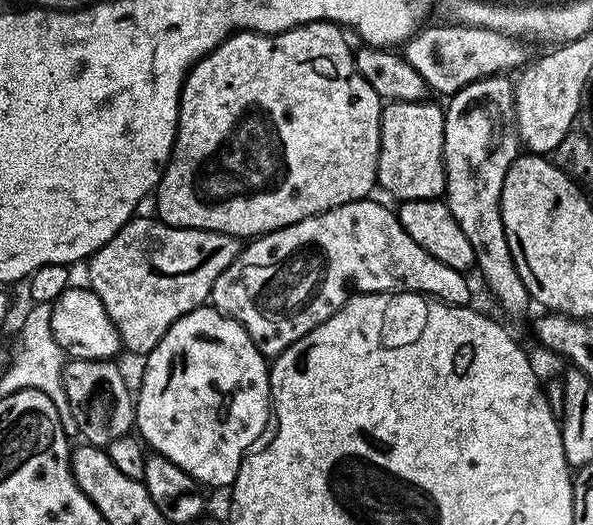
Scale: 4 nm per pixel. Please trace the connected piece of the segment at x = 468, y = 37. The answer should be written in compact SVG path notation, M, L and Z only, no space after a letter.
M452 25L426 26L407 39L404 45L404 58L421 74L426 85L433 86L433 89L435 86L438 91L446 92L445 94L453 94L477 80L510 74L510 71L513 73L521 69L531 59L530 48L531 45L527 41L517 36L505 36L496 30L485 30L483 34L478 30L459 30Z

